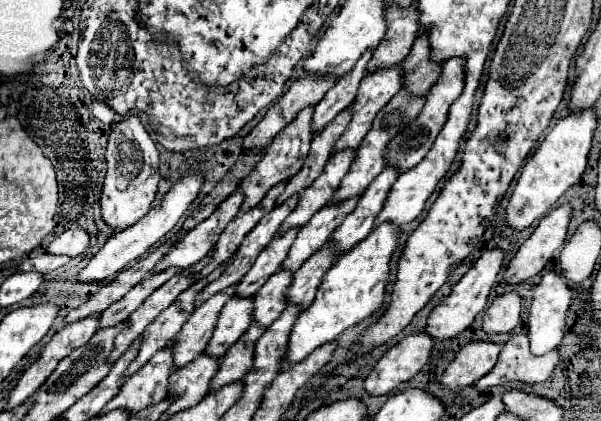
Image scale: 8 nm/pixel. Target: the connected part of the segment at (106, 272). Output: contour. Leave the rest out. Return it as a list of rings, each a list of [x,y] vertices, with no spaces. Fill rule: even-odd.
[[[193,173],[193,175],[181,177],[181,179],[173,185],[173,189],[161,199],[161,203],[157,203],[157,205],[145,215],[145,219],[137,221],[137,225],[133,225],[133,227],[129,227],[129,229],[125,229],[125,231],[121,231],[121,233],[111,235],[109,241],[99,249],[99,253],[93,255],[93,259],[87,263],[87,267],[81,269],[79,275],[75,275],[75,279],[81,281],[81,283],[97,283],[97,281],[101,283],[101,281],[105,281],[105,279],[111,279],[113,273],[123,271],[123,269],[129,265],[129,261],[139,259],[151,245],[155,245],[159,239],[163,239],[163,237],[175,227],[175,223],[181,219],[181,215],[187,211],[187,207],[193,203],[193,199],[199,195],[203,183],[205,183],[203,173]]]

